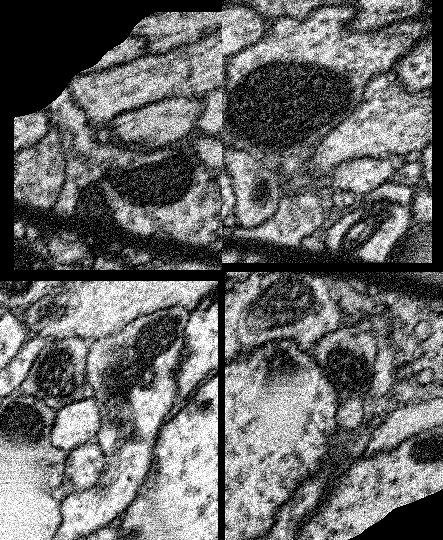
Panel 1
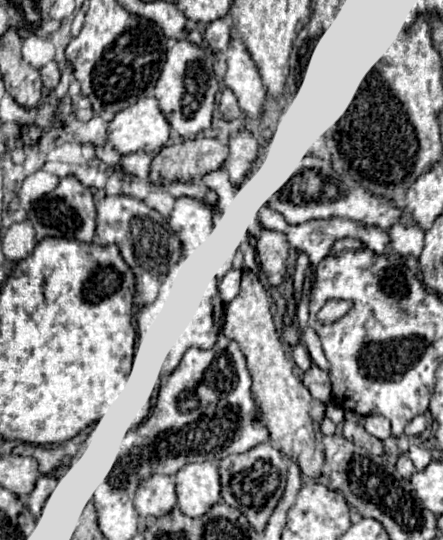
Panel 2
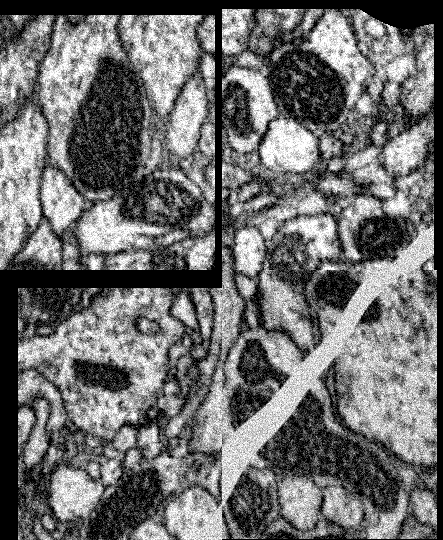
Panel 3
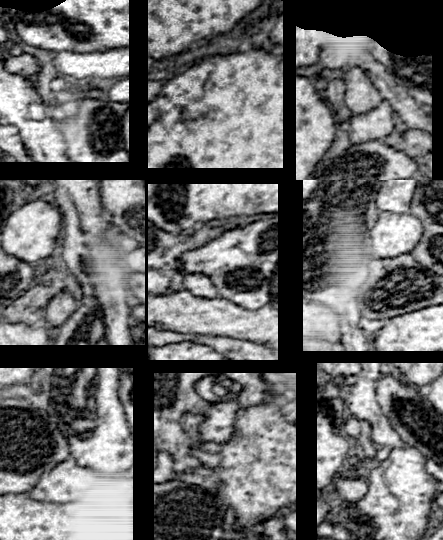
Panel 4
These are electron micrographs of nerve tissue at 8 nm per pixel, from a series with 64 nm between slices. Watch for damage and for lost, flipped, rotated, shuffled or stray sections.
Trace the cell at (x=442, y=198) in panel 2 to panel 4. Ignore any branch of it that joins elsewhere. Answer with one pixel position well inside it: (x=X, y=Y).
(x=67, y=482)

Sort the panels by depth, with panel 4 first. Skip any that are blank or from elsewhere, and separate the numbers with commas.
4, 3, 2, 1

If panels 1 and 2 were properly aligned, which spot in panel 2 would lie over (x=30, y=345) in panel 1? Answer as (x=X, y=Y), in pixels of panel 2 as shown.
(x=294, y=491)

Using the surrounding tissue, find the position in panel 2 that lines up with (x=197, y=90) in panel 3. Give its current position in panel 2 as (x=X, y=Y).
(x=238, y=56)

